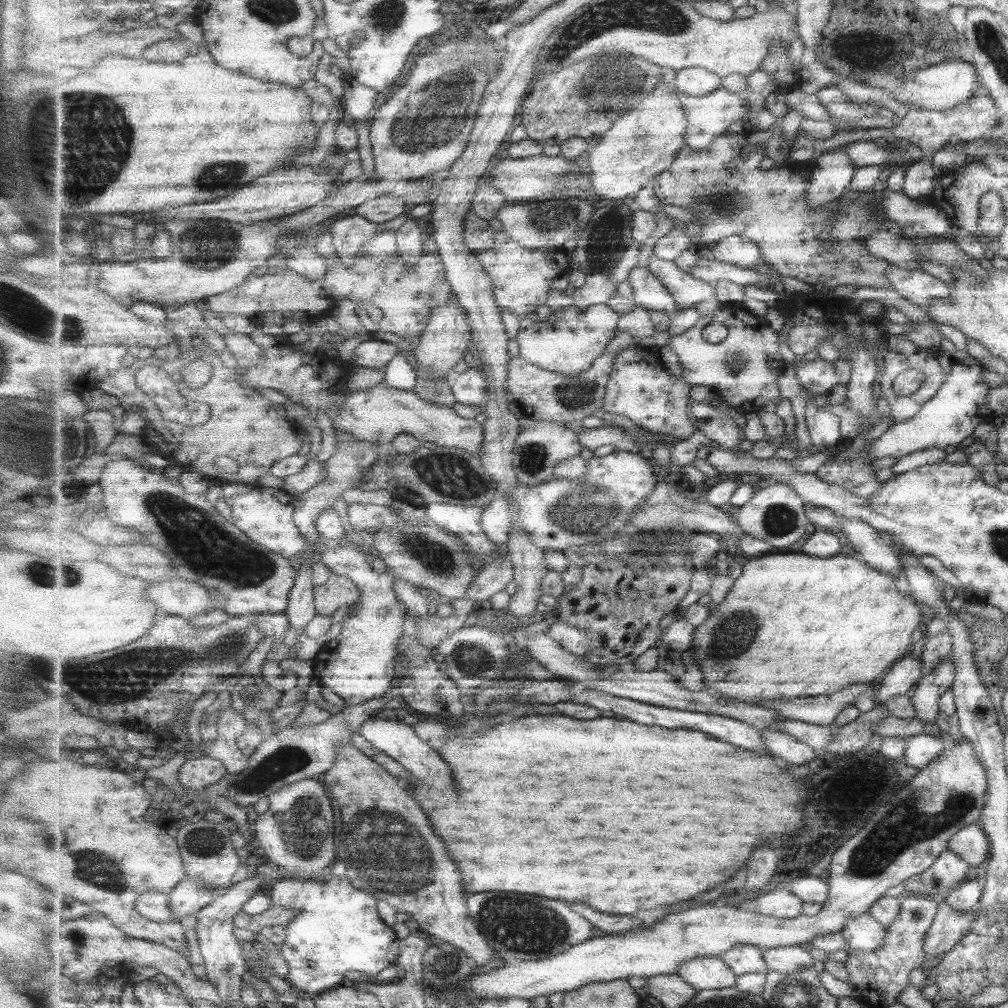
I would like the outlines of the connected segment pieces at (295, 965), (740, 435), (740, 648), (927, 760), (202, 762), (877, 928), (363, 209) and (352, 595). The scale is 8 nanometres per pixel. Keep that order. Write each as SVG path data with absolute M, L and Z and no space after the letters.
M332 875L328 882L287 877L272 886L275 905L298 910L286 926L280 954L289 968L287 981L315 997L340 986L349 972L377 976L398 960L400 939L377 912L378 898L355 888L347 878Z
M706 401L689 402L689 414L696 426L709 438L713 445L731 450L739 447L741 440L745 440L743 428L735 423L727 413L715 410Z
M786 552L764 554L759 557L743 559L743 568L740 577L732 584L726 597L711 611L707 618L695 629L691 645L695 662L703 670L705 686L710 692L719 692L727 698L737 698L741 702L771 702L771 700L791 700L799 696L823 696L839 692L843 688L854 684L869 684L877 680L883 672L887 672L898 660L901 660L911 646L911 636L917 628L924 628L929 614L924 606L915 602L902 587L898 586L896 578L890 574L883 574L860 558L849 556L835 556L833 558L815 558L803 552Z
M937 735L911 736L905 742L907 742L907 751L903 759L904 764L920 770L929 767L931 762L941 757L945 751L945 744Z
M205 755L201 758L189 757L185 765L180 769L178 778L183 789L195 790L198 792L207 790L207 788L219 783L228 774L227 768L215 758Z
M865 913L857 918L850 918L841 933L850 944L850 950L873 952L883 946L888 932L878 919Z
M386 194L361 204L356 210L356 214L363 218L370 219L375 224L389 222L401 214L408 214L411 204L394 194Z
M333 573L323 586L315 587L316 611L319 615L331 616L341 608L349 608L359 601L362 594L356 582L347 575Z

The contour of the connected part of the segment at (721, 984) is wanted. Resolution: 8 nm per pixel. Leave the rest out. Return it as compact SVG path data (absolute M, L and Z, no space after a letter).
M709 956L682 964L677 975L697 991L735 987L738 979L735 971L721 957Z

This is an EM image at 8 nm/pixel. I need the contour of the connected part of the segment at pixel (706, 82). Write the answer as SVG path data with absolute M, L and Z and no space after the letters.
M701 67L687 68L676 76L677 91L687 96L707 96L722 88L723 79Z

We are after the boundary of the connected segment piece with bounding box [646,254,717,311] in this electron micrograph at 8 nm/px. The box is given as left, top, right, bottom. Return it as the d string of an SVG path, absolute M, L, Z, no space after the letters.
M652 254L647 261L646 269L665 284L673 295L679 311L695 308L699 302L717 298L713 286L693 277L690 272L684 272L674 261L659 260Z

